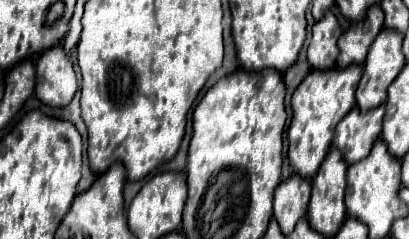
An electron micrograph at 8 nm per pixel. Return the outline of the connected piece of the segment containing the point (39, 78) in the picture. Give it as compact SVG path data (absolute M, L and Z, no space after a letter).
M62 45L44 51L36 61L36 97L52 107L64 107L78 89L74 65Z

